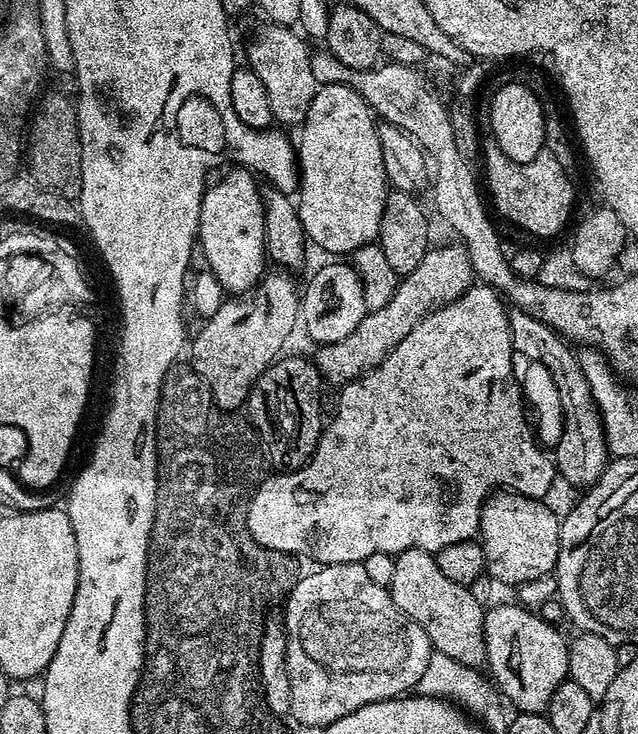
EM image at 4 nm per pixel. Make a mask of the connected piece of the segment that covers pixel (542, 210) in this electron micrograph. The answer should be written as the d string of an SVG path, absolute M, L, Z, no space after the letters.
M485 131L479 141L479 155L482 160L484 158L484 176L488 179L486 192L491 207L496 207L510 223L517 224L522 231L529 232L532 236L558 235L572 216L573 179L569 172L562 170L558 158L545 150L530 162L519 164L502 154L492 131Z

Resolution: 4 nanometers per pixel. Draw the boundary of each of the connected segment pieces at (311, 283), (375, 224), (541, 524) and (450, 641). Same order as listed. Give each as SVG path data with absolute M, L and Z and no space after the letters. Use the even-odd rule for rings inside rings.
M351 263L324 264L302 288L302 328L308 331L313 345L342 342L362 322L368 311L364 297L364 284Z
M322 84L317 87L314 98L306 110L304 123L299 125L300 144L298 140L298 167L300 170L300 187L298 189L298 207L300 210L300 221L304 227L304 235L308 237L313 245L325 248L328 252L347 252L353 254L360 247L373 243L379 237L380 223L382 222L382 210L384 209L384 198L386 195L386 181L383 170L383 152L379 145L378 134L376 133L376 123L374 113L368 104L363 100L355 88L350 84Z
M496 490L481 504L478 539L480 545L484 548L487 575L493 581L496 579L501 580L504 584L519 586L536 578L550 576L555 573L558 550L560 549L561 517L559 515L555 516L544 503L543 499L535 500L511 490Z
M406 550L397 552L394 562L394 582L388 591L392 593L394 606L402 610L426 634L435 651L446 654L454 661L468 667L483 669L486 664L486 642L484 641L485 605L474 598L471 588L458 586L438 570L438 562L433 553L426 550Z

